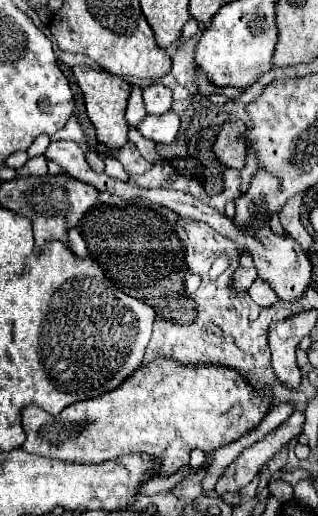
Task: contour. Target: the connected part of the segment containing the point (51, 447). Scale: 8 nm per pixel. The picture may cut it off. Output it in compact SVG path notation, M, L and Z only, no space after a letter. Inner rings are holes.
M156 356L152 358L152 362L142 362L142 366L138 366L138 370L134 370L134 374L130 374L120 384L120 388L116 386L114 390L104 392L102 396L76 402L66 410L62 410L58 416L52 416L38 406L26 406L22 410L22 426L28 438L22 444L22 450L36 456L48 456L56 460L84 462L84 464L98 464L124 454L146 452L160 462L160 468L156 468L154 472L156 476L172 476L180 468L188 466L190 452L194 448L200 448L202 452L212 452L254 430L268 414L272 400L274 396L270 390L256 390L254 384L248 380L248 376L238 368L220 362L184 364L168 356Z

